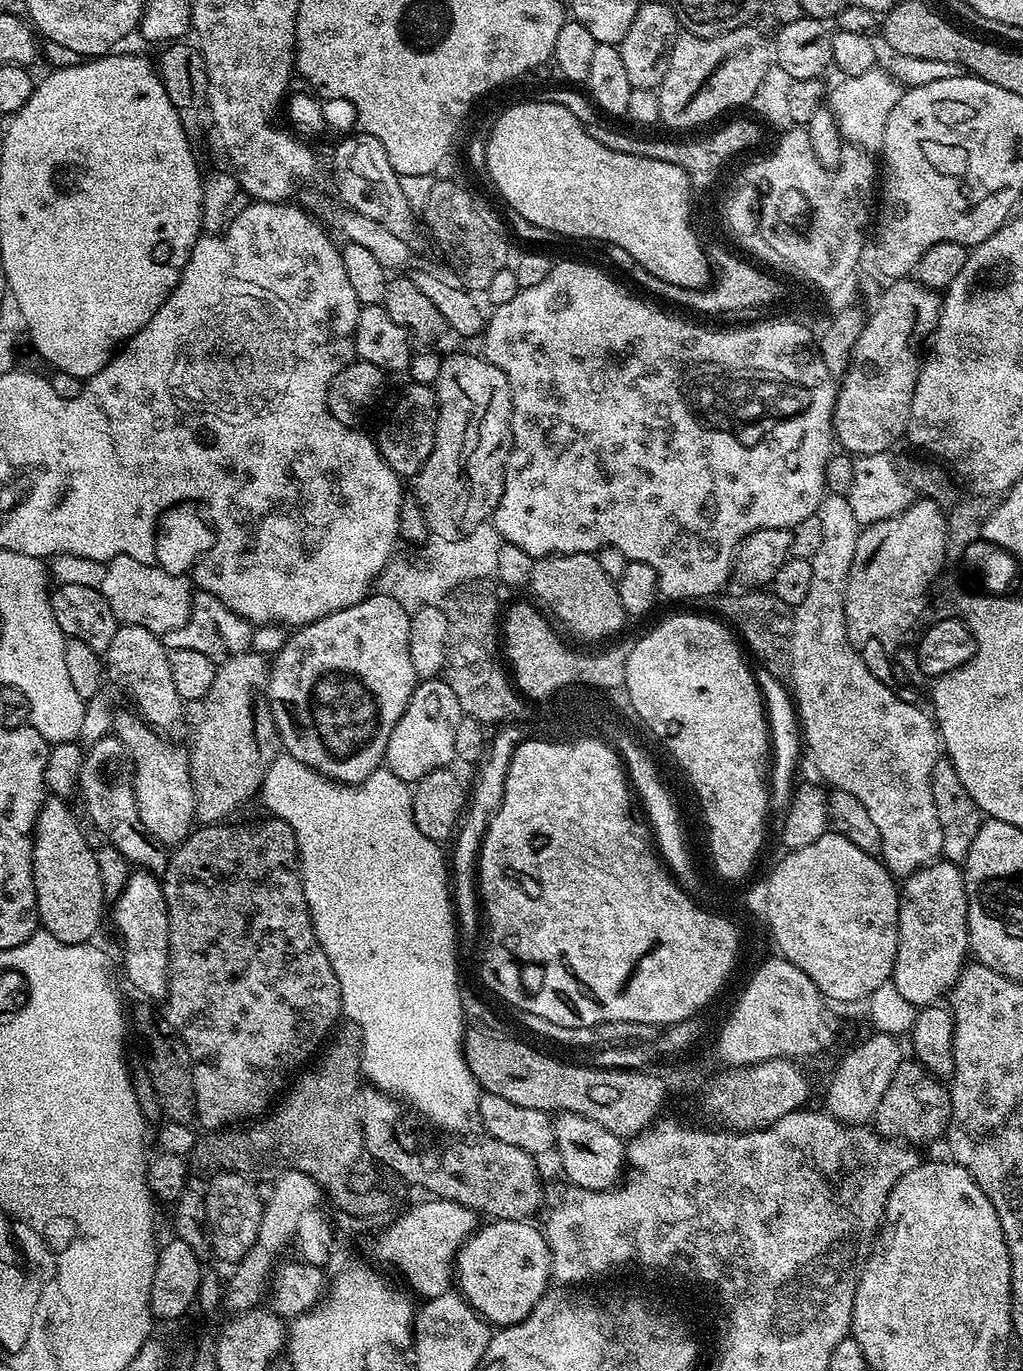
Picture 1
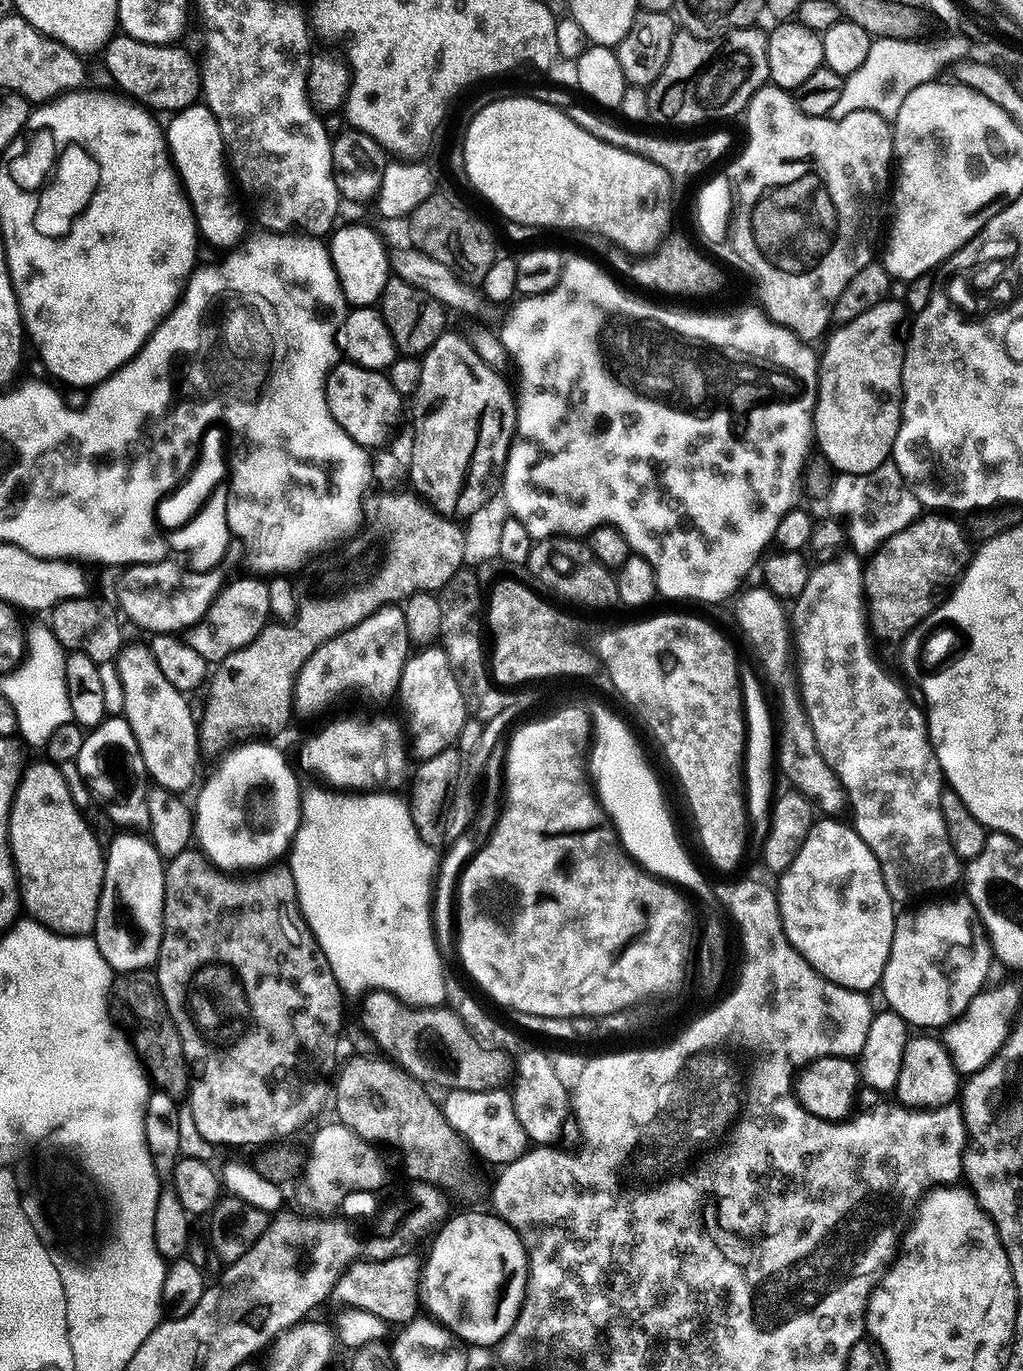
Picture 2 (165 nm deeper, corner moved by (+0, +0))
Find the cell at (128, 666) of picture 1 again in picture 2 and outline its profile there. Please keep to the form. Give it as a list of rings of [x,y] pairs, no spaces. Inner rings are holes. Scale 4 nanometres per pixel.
[[[145,645],[131,646],[121,651],[116,664],[124,692],[122,715],[139,744],[149,779],[170,793],[187,793],[196,778],[200,755],[196,716],[187,702],[189,699],[163,677],[151,649]]]

